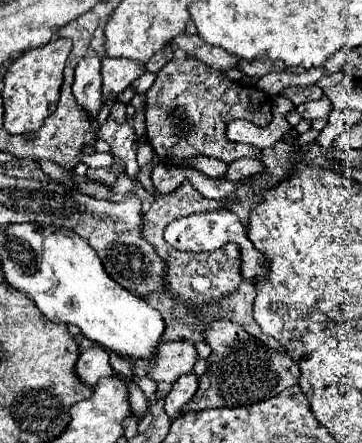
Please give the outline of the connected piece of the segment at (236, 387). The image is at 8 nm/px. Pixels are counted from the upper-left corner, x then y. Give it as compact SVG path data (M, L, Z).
M216 317L204 323L202 335L204 335L204 341L210 345L212 353L206 359L208 369L200 377L196 395L192 397L192 403L184 407L184 413L196 413L202 409L212 409L212 407L254 405L298 383L300 367L286 353L284 357L272 355L272 351L266 349L262 341L254 339L238 323L224 317Z

